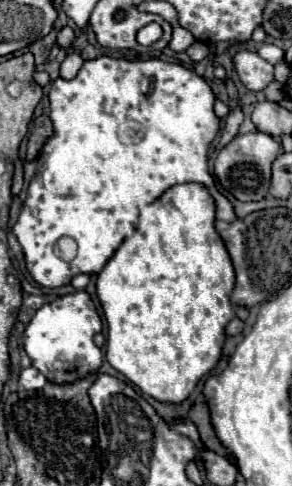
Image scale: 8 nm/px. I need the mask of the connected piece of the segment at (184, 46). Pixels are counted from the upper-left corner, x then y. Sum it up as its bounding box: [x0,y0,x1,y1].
[168,26,196,52]

